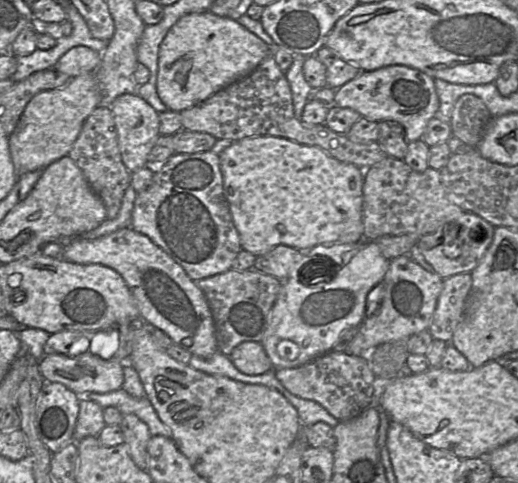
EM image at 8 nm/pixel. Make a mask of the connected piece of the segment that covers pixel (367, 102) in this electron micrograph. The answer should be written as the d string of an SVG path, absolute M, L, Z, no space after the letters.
M404 65L384 66L360 74L335 90L332 105L350 108L373 122L394 122L404 129L408 143L421 139L429 120L435 117L439 99L435 79L426 73Z

